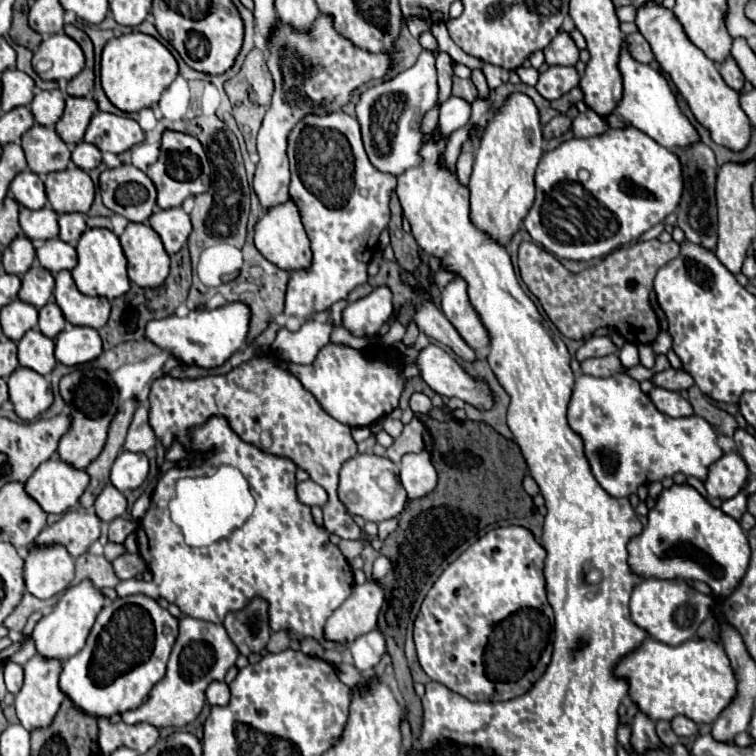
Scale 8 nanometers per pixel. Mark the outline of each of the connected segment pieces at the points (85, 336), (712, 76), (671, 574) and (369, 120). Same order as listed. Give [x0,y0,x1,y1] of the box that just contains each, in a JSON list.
[[56,325,102,365],[636,1,752,153],[628,485,750,595],[356,49,438,175]]

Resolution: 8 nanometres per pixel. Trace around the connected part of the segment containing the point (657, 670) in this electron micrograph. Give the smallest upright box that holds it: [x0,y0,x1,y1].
[616,637,738,725]

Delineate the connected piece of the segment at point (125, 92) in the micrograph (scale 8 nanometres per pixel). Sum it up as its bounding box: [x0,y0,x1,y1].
[100,31,178,113]

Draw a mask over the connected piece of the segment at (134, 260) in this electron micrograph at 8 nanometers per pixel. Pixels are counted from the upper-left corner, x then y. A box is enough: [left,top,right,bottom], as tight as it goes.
[120,223,170,289]

